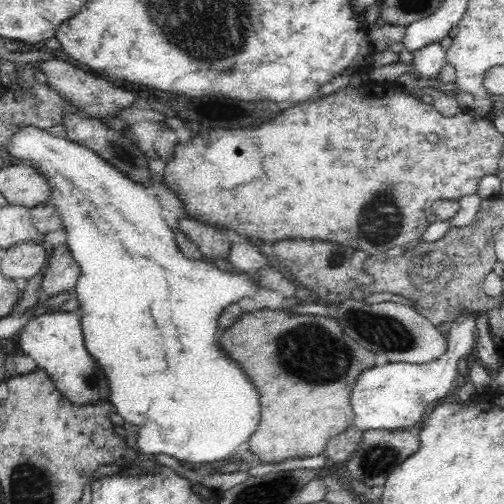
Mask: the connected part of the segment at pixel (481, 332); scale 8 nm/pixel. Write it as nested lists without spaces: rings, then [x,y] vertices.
[[[486,312],[478,313],[476,316],[474,355],[487,372],[498,372],[503,363],[498,357],[485,314]]]

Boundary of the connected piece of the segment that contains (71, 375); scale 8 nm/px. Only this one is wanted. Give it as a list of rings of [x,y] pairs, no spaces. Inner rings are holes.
[[[76,310],[50,311],[28,320],[18,333],[24,355],[34,359],[37,366],[50,377],[58,392],[74,406],[96,404],[110,398],[106,375],[84,345],[80,318],[81,315]]]

